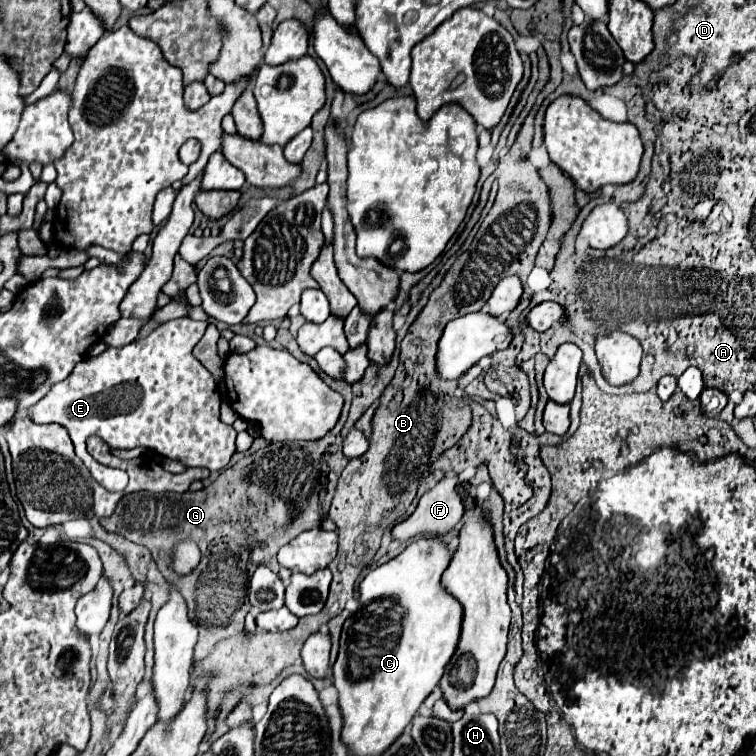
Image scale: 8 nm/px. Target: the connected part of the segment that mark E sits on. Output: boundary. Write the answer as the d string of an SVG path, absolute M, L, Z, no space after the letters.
M189 317L173 319L159 325L145 339L133 341L121 349L109 347L97 357L87 357L75 365L67 379L55 383L51 393L33 405L27 415L35 423L61 423L67 427L77 457L85 463L91 477L107 491L125 491L129 477L126 471L102 465L89 455L85 441L93 435L101 437L109 447L149 447L163 457L181 461L185 467L207 467L209 471L225 469L231 455L235 453L237 431L233 425L225 425L219 419L221 397L217 393L217 383L201 365L201 361L197 361L191 353L197 341L203 337L205 327L205 321L193 321Z

